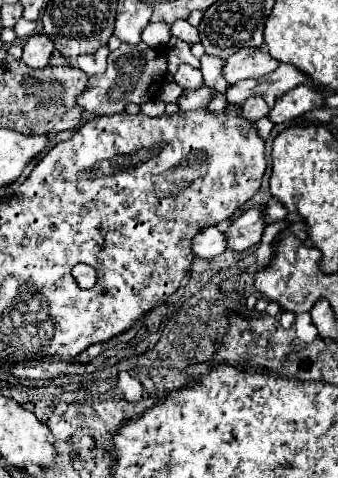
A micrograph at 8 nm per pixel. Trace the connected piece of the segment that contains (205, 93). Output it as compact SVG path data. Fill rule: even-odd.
M202 86L198 90L188 90L184 92L180 98L178 98L178 108L180 112L190 112L190 110L200 110L200 108L206 108L206 104L210 102L212 98L212 90L208 86Z

